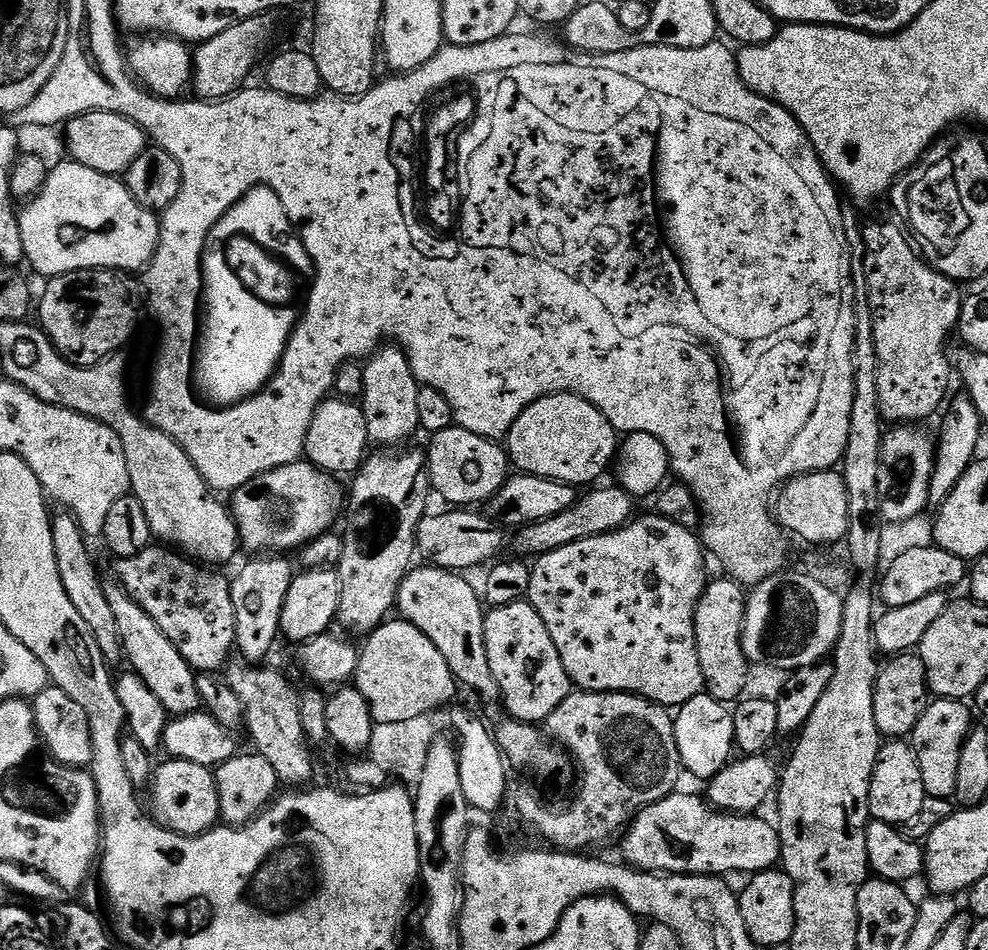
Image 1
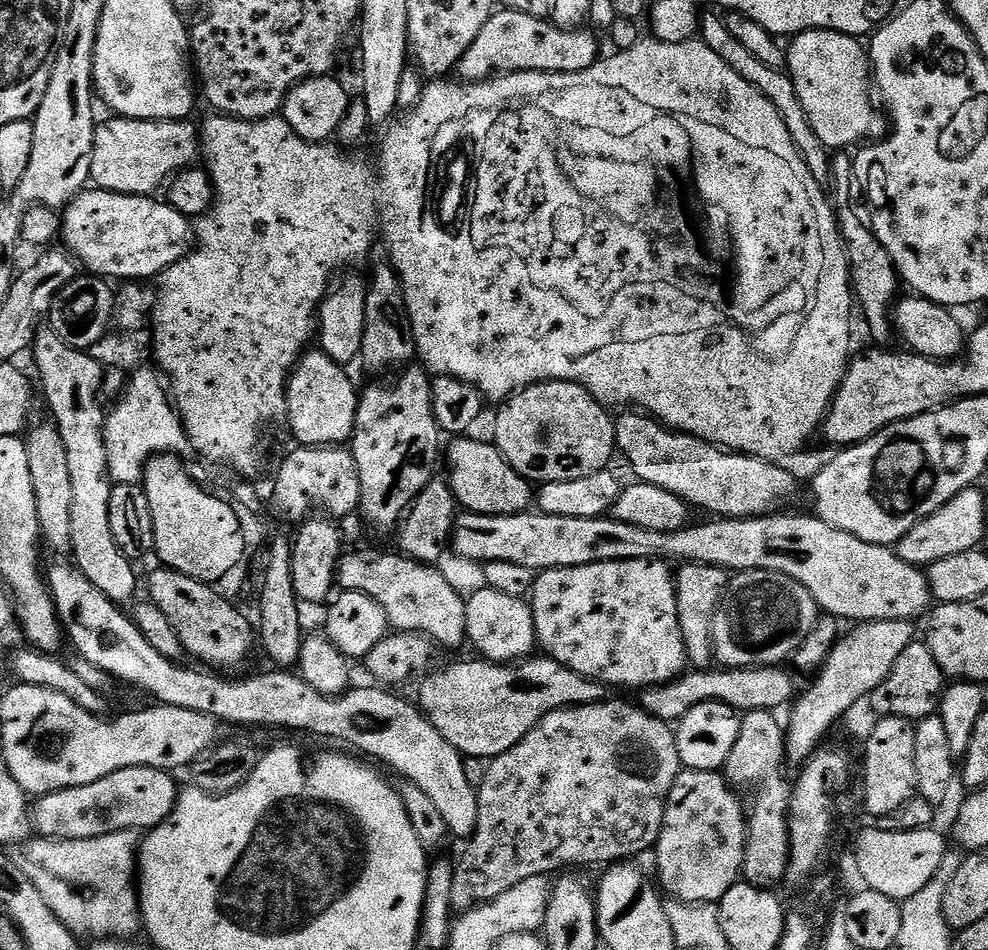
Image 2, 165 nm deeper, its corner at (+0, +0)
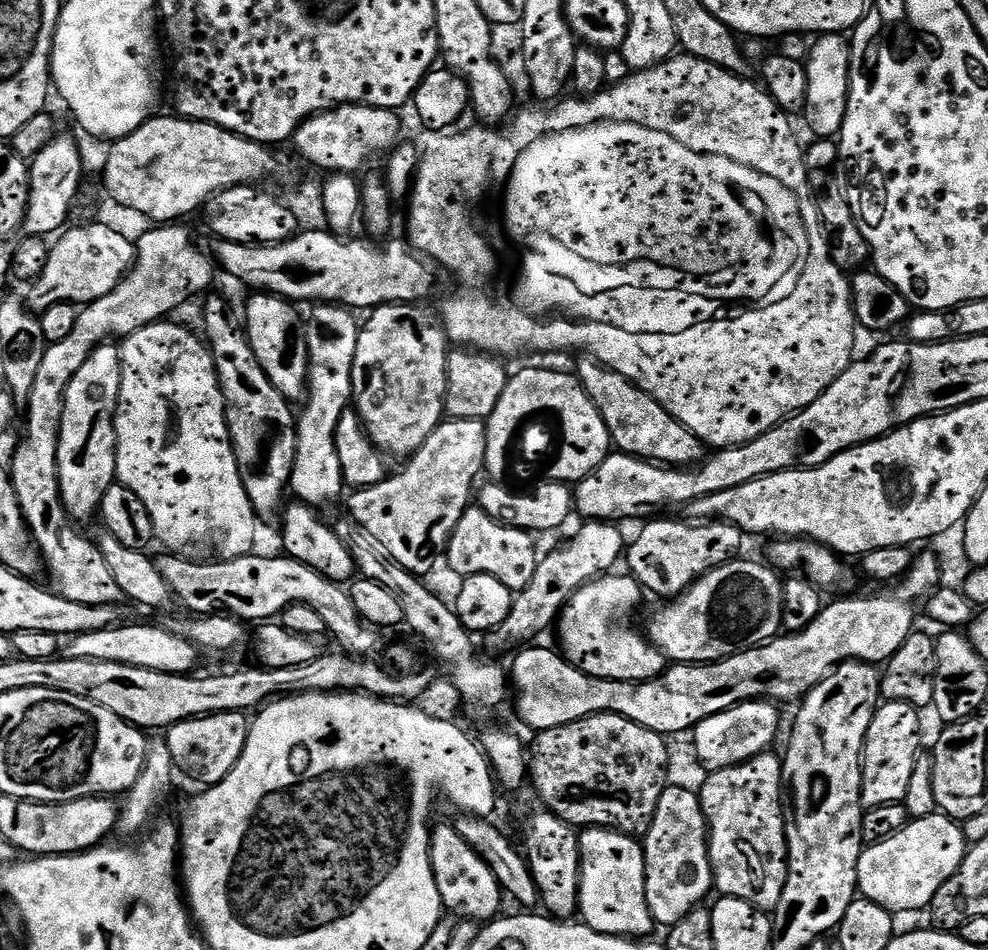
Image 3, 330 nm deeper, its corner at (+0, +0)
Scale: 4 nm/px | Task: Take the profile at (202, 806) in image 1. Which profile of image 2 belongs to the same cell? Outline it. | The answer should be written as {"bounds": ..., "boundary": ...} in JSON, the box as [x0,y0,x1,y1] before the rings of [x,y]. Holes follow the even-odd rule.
{"bounds":[34,766,178,840],"boundary":[[[134,766],[114,770],[98,782],[67,788],[39,797],[34,804],[34,828],[49,840],[98,838],[102,834],[151,830],[167,820],[178,803],[178,787],[171,771]]]}

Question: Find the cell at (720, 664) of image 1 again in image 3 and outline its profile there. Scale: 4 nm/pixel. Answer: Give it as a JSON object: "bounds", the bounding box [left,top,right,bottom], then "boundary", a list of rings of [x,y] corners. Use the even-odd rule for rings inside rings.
{"bounds":[626,518,746,598],"boundary":[[[652,518],[647,521],[648,524],[640,533],[636,536],[636,541],[629,543],[626,548],[626,560],[628,558],[628,568],[627,571],[631,576],[639,582],[641,589],[645,593],[653,592],[656,596],[664,596],[660,598],[675,598],[682,595],[694,581],[700,579],[700,577],[705,576],[712,568],[717,568],[723,564],[729,564],[731,560],[737,559],[741,555],[740,547],[743,546],[744,540],[746,541],[745,533],[741,532],[740,529],[734,527],[733,524],[726,524],[723,520],[709,520],[707,522],[685,522],[683,519],[680,520],[656,520],[660,518]]]}

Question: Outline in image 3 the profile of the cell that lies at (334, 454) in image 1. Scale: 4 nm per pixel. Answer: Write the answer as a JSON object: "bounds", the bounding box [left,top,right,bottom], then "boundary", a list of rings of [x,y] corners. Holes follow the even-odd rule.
{"bounds":[246,294,308,402],"boundary":[[[256,294],[248,304],[248,324],[246,320],[246,331],[248,341],[262,366],[266,370],[266,378],[275,388],[283,394],[289,402],[300,402],[305,399],[308,390],[308,334],[305,321],[300,320],[296,313],[297,305],[284,299],[283,296],[273,296],[271,294]]]}

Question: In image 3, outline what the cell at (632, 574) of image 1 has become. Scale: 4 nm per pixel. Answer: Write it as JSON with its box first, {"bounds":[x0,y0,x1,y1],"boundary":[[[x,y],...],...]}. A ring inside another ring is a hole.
{"bounds":[558,574,666,680],"boundary":[[[631,574],[614,575],[600,575],[569,598],[558,617],[559,647],[564,659],[587,676],[607,680],[653,680],[663,674],[666,657],[643,631],[632,629],[632,615],[640,604],[642,589]]]}

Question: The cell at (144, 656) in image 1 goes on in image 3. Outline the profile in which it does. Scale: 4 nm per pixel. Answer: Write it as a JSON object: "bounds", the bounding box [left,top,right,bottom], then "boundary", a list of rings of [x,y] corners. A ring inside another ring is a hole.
{"bounds":[58,342,120,521],"boundary":[[[105,342],[95,348],[86,358],[82,370],[74,374],[68,383],[60,419],[60,437],[58,438],[58,482],[60,497],[73,521],[88,520],[100,511],[100,503],[116,479],[116,399],[120,389],[120,350],[115,343]]]}

